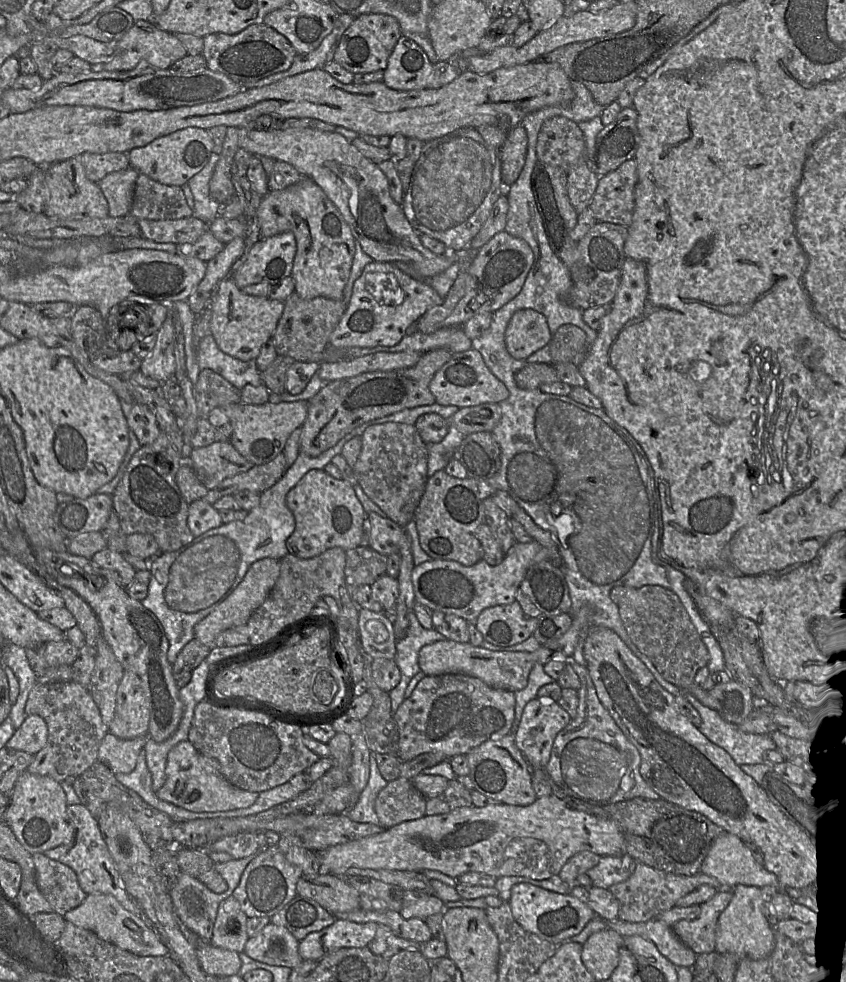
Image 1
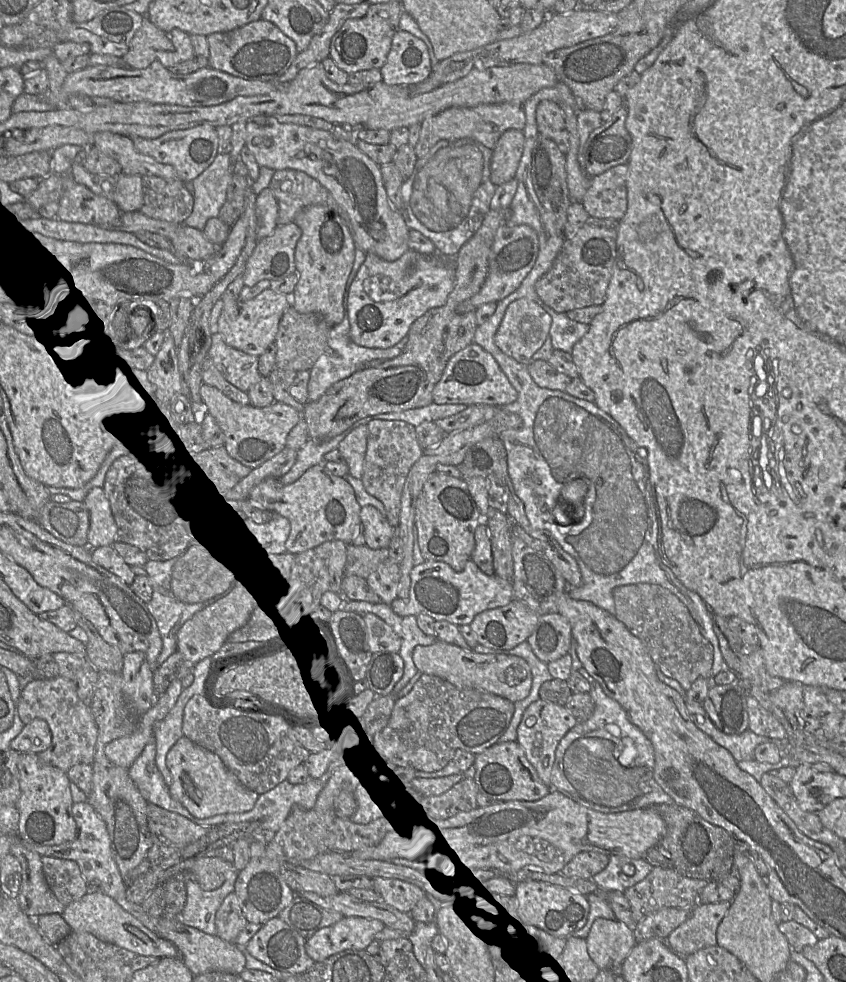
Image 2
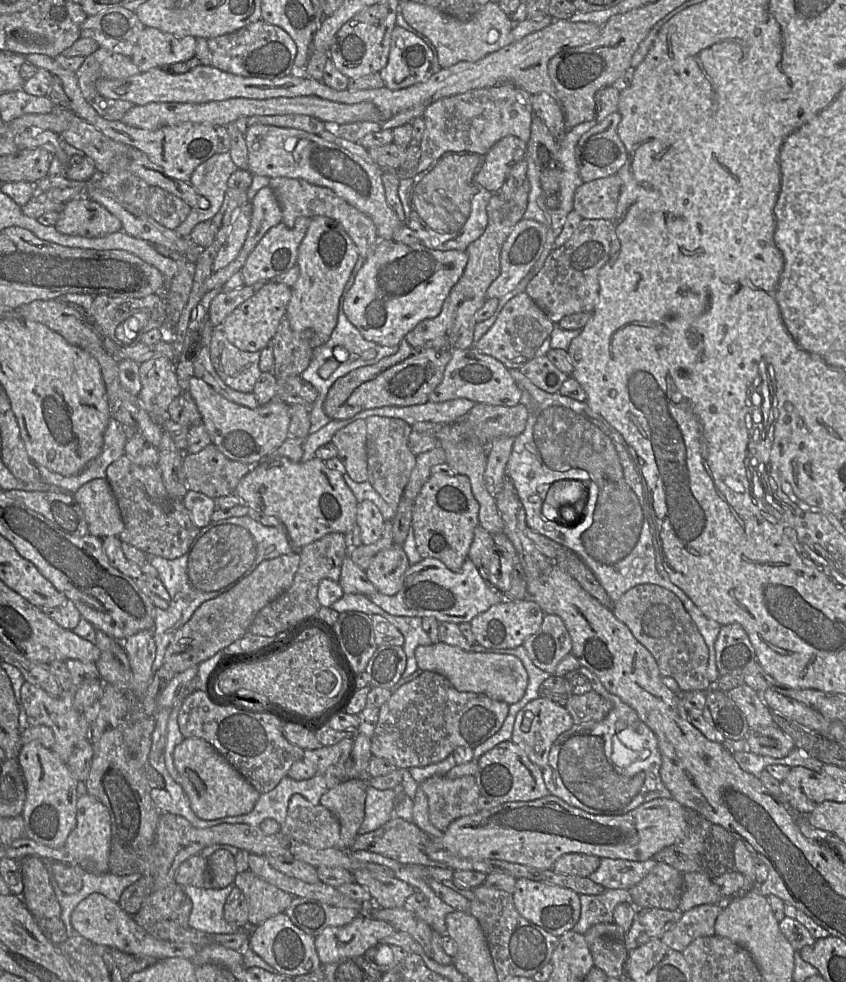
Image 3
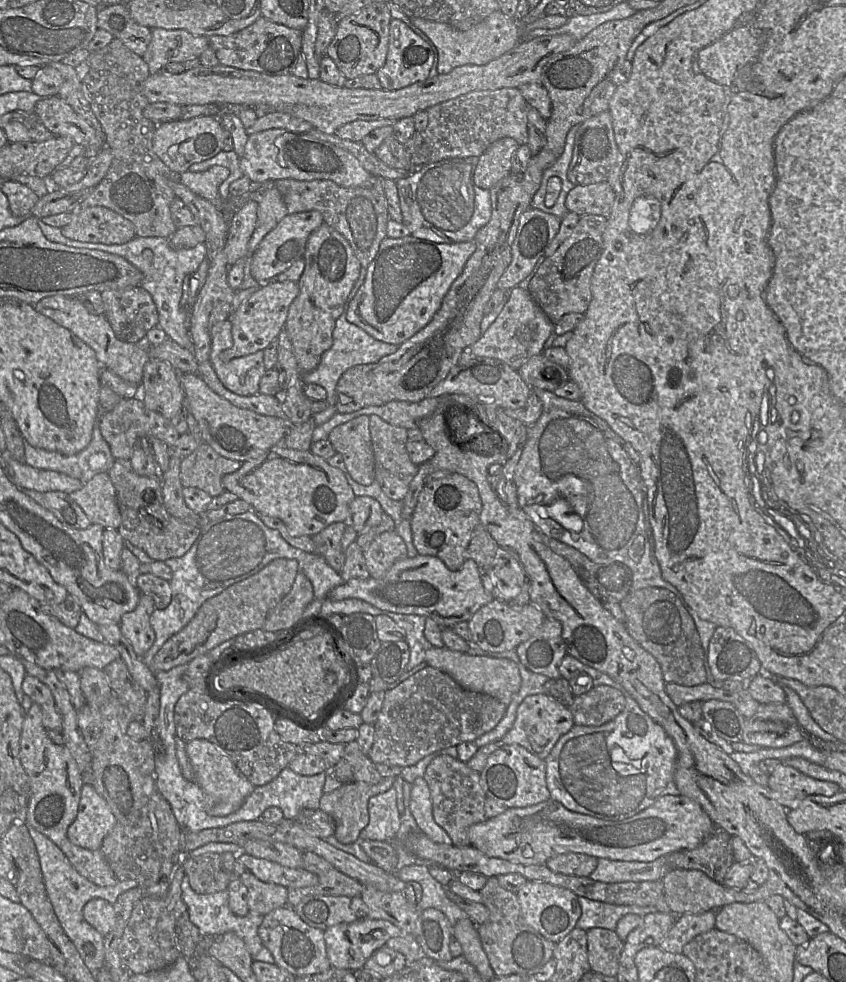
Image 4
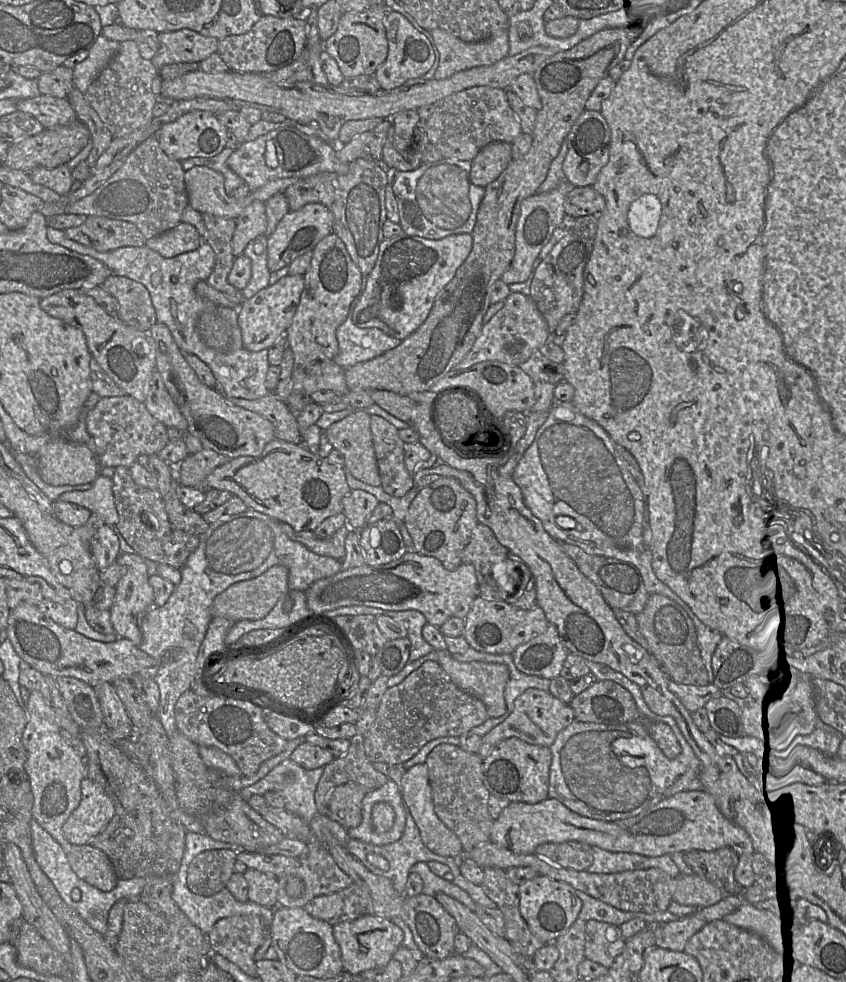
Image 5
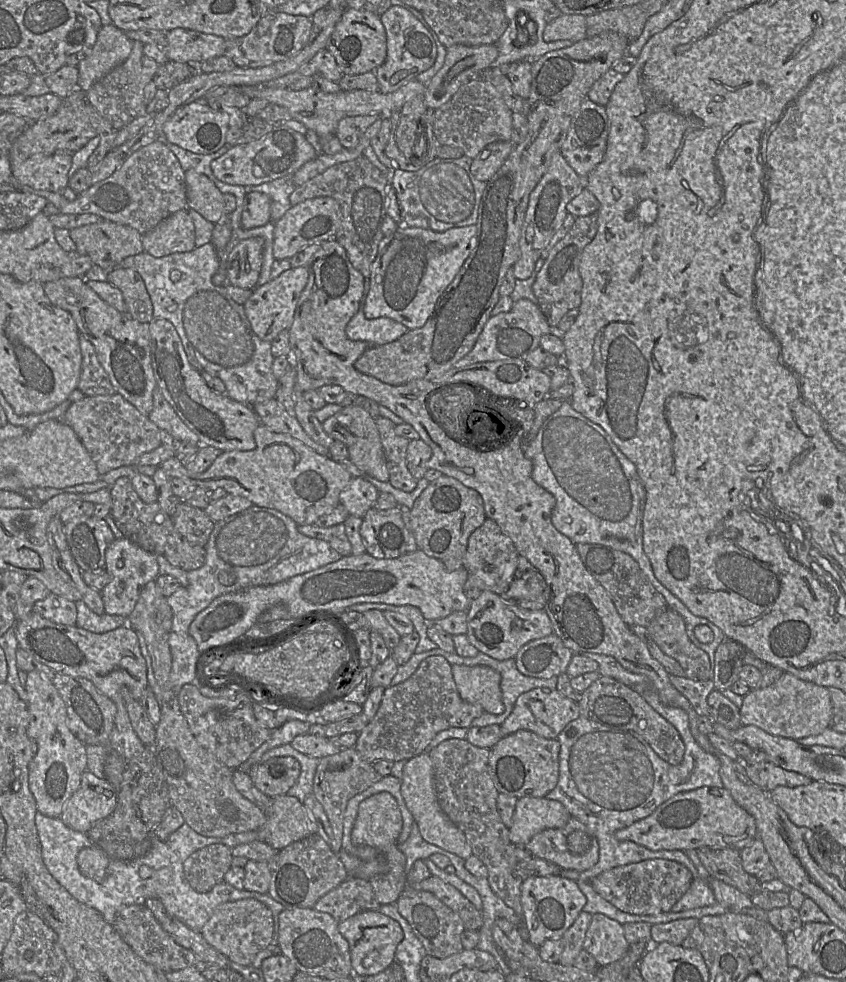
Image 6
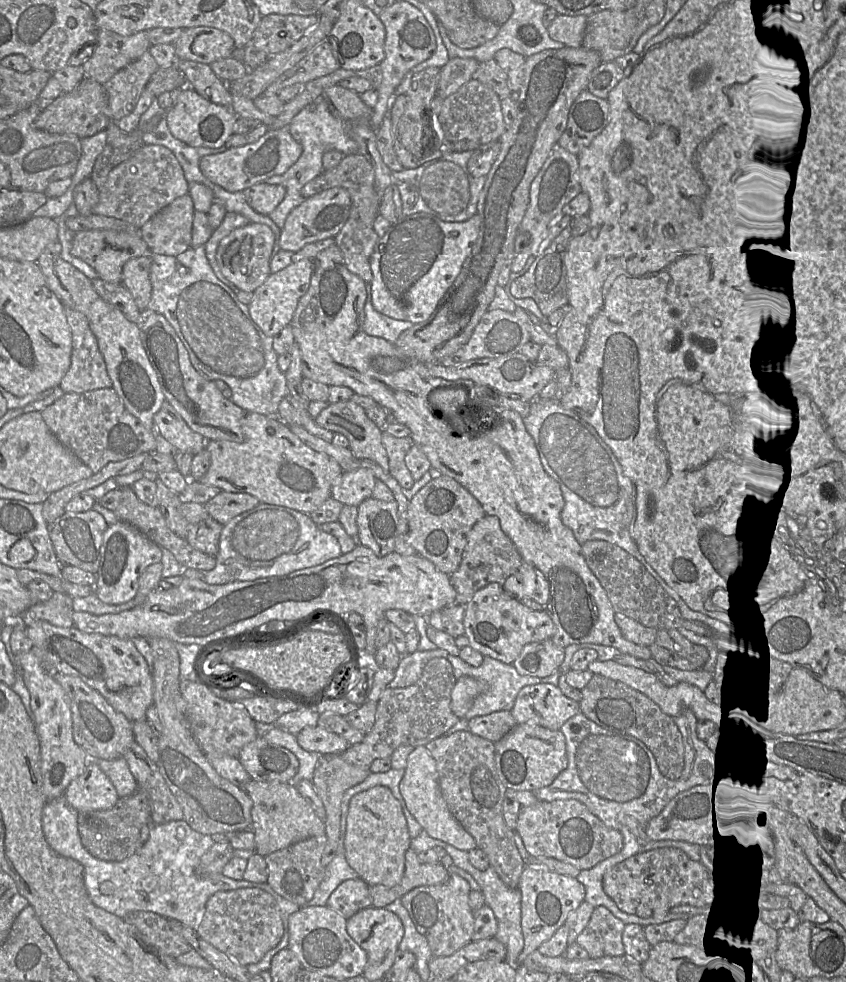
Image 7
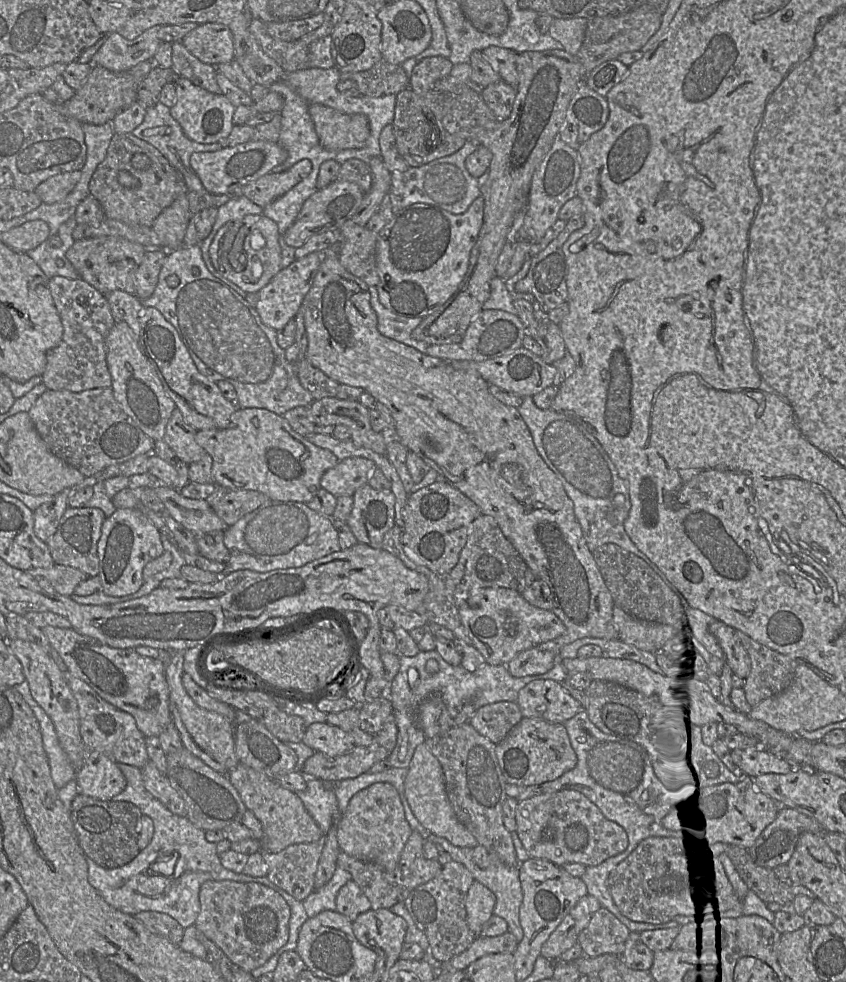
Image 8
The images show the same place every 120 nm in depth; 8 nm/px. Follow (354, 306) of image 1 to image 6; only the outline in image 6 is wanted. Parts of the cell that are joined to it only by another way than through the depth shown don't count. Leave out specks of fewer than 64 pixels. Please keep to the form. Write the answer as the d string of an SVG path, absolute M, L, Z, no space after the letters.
M476 224L451 228L444 232L400 226L392 235L384 237L379 243L377 256L371 266L370 289L362 307L365 317L367 319L390 318L403 324L409 330L423 327L432 316L439 298L474 249L476 234Z

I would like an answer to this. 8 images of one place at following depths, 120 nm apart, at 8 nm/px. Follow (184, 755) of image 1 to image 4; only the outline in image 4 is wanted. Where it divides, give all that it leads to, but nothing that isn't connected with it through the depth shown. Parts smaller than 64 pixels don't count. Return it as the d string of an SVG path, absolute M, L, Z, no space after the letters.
M205 739L186 743L186 753L195 773L195 782L205 794L205 811L214 817L223 817L237 811L255 786L235 766L229 756L218 746Z

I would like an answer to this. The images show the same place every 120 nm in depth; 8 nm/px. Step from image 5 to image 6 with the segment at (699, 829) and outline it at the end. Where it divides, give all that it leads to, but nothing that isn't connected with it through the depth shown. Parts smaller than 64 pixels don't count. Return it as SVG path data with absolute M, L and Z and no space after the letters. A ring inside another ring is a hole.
M707 786L674 795L646 818L615 833L619 841L632 841L652 851L688 851L701 847L741 850L756 836L755 819L735 802L730 792L724 787ZM521 797L517 799L509 828L510 841L514 845L525 846L534 835L547 829L561 828L571 817L557 800Z

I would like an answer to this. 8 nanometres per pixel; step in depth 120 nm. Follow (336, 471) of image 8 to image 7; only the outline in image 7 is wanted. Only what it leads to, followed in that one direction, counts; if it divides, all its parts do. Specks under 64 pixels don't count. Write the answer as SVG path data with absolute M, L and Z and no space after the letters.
M370 469L343 471L331 489L331 496L344 505L358 507L361 502L372 496L375 483L376 478Z

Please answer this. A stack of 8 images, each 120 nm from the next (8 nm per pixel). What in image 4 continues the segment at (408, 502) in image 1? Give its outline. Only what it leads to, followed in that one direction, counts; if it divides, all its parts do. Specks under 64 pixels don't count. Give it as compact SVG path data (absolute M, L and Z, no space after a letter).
M373 414L369 416L369 430L374 454L375 481L389 498L402 501L418 471L418 466L411 461L406 449L407 429L390 424Z

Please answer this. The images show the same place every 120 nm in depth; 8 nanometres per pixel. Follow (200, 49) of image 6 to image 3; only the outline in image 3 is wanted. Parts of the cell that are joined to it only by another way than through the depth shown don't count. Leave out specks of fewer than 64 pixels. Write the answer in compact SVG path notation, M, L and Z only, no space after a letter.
M145 27L131 59L140 72L184 62L195 56L196 39L192 36L178 37L153 27Z

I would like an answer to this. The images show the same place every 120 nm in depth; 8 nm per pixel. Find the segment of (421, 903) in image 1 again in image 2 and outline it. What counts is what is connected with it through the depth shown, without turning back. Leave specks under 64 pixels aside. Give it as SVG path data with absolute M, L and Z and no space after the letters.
M376 877L373 884L383 901L401 912L410 914L418 903L428 899L426 892L398 879Z

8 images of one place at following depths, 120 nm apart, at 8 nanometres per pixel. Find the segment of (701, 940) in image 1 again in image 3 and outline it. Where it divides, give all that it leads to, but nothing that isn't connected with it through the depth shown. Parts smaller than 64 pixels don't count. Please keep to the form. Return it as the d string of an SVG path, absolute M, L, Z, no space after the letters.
M701 904L683 912L680 920L661 937L662 942L675 951L683 952L695 939L716 935L715 922L723 904Z

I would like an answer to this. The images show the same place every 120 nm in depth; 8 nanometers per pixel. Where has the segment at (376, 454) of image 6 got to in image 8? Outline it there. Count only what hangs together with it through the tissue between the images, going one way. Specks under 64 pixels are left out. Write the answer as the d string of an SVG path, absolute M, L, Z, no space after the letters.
M337 397L314 400L307 407L307 417L317 426L346 425L356 446L387 454L387 445L381 433L371 427L369 409L358 400L340 400Z

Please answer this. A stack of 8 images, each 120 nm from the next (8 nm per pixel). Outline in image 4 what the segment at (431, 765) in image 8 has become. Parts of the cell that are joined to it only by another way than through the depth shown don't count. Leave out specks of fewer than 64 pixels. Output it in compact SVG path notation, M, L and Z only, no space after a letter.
M418 777L412 783L409 808L419 831L433 842L452 844L447 832L433 818L431 795L423 777Z

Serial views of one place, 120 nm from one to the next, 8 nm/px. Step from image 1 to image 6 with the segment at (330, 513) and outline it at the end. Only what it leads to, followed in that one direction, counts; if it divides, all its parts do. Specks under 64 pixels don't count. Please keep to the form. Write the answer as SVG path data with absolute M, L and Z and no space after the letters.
M263 424L255 429L254 438L255 449L221 452L211 466L200 474L189 472L176 457L165 460L159 467L170 478L179 478L197 487L222 488L228 494L249 499L254 505L278 510L298 525L314 524L317 519L330 513L340 503L339 494L347 488L352 479L351 474L341 463L329 456L318 454L289 434L273 432Z

